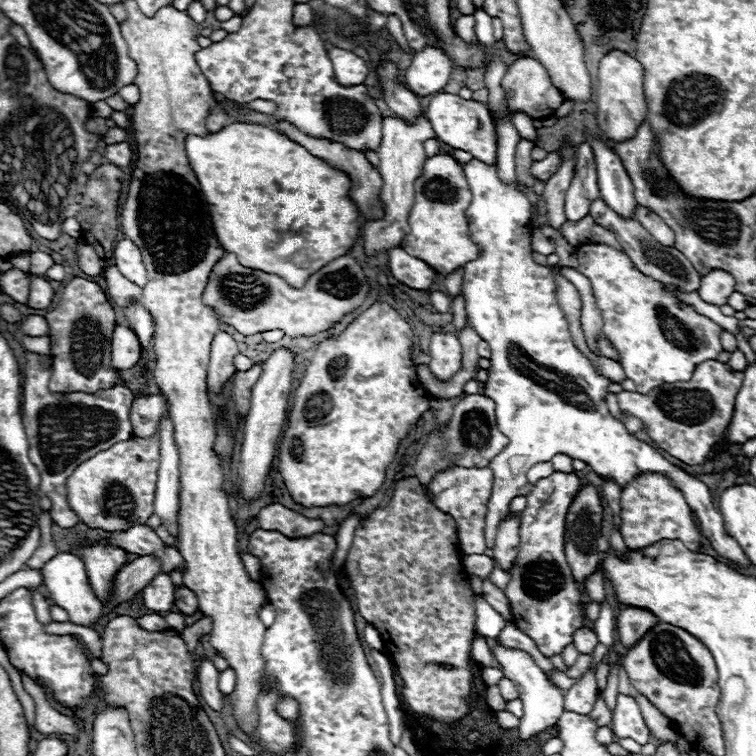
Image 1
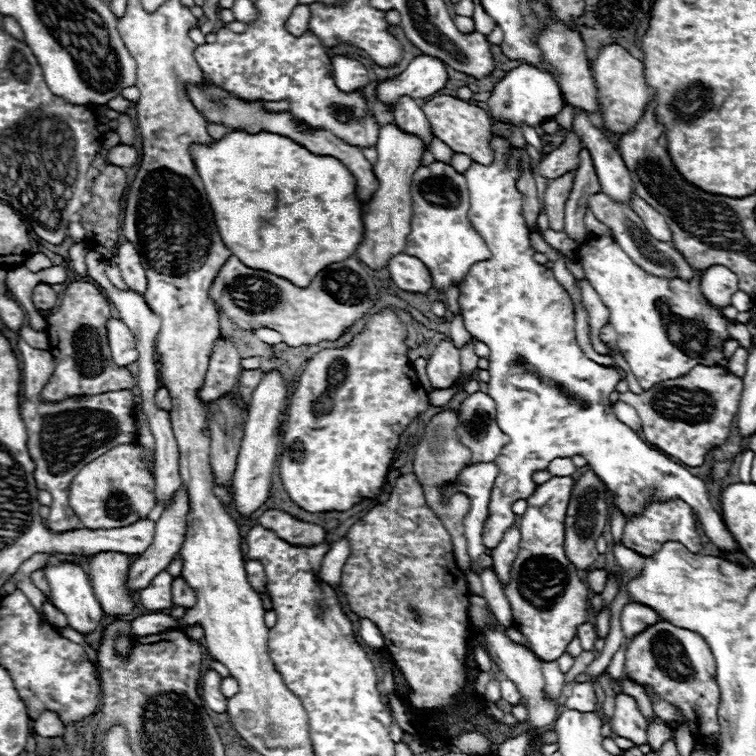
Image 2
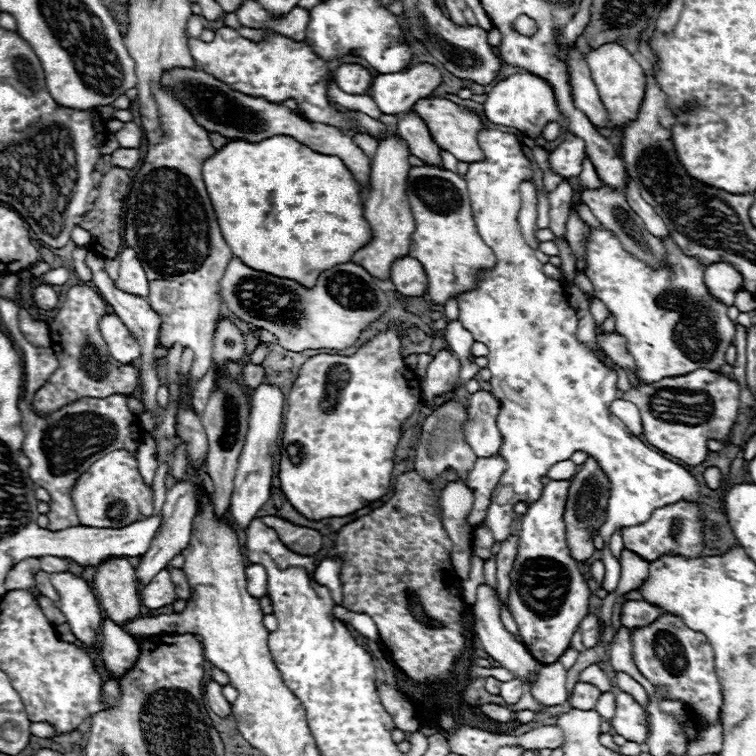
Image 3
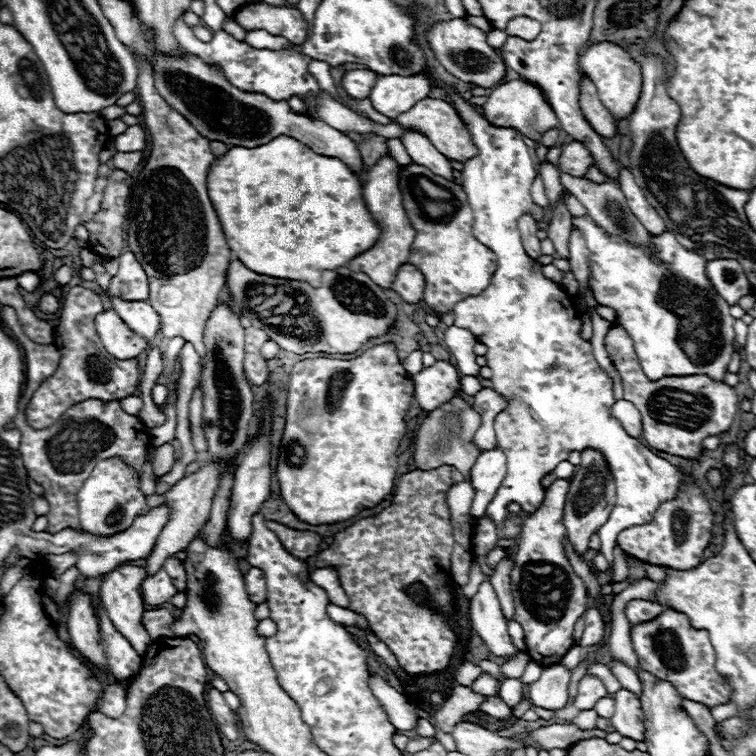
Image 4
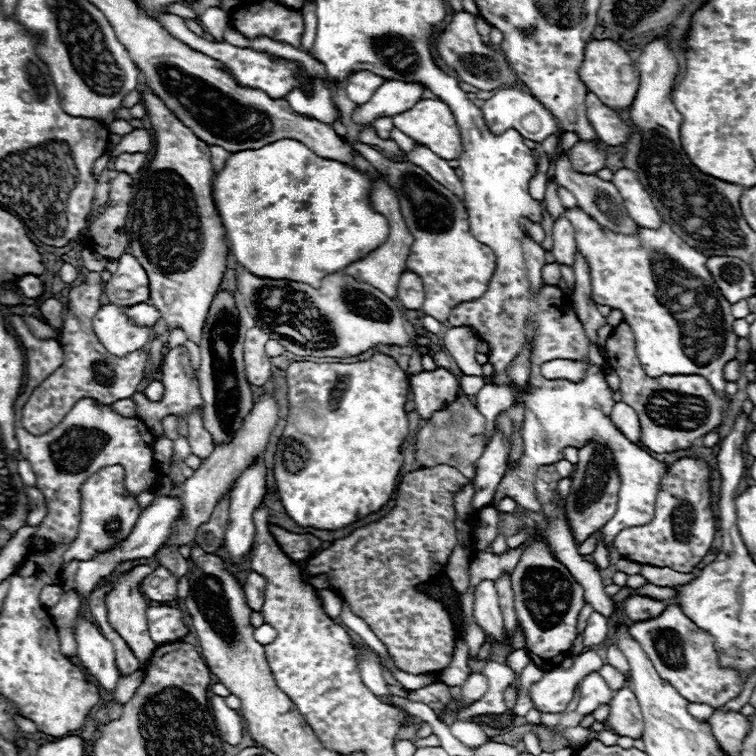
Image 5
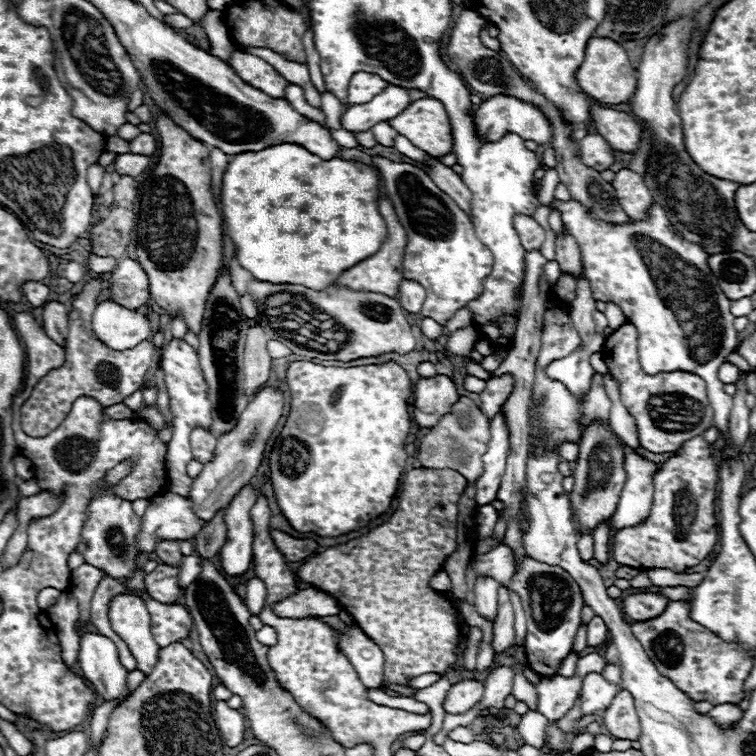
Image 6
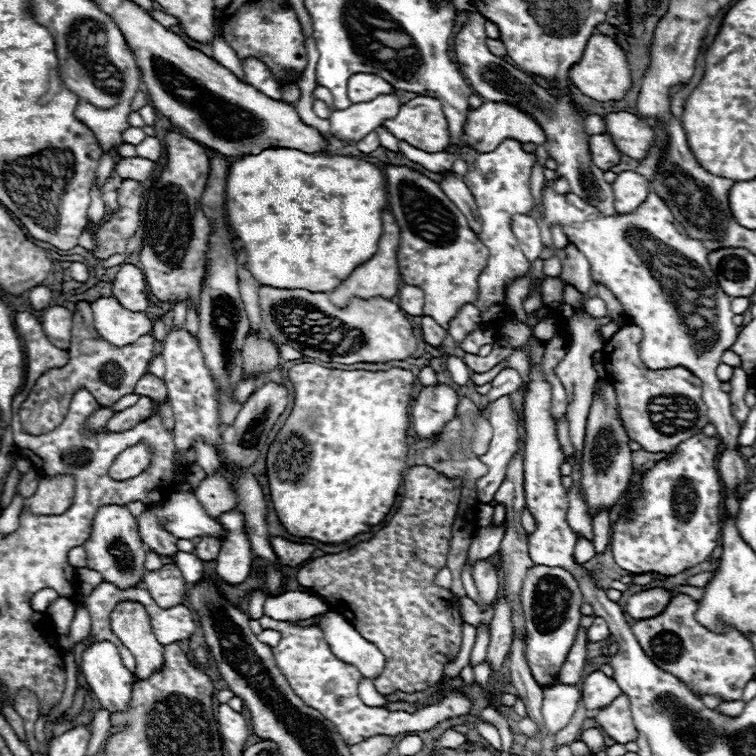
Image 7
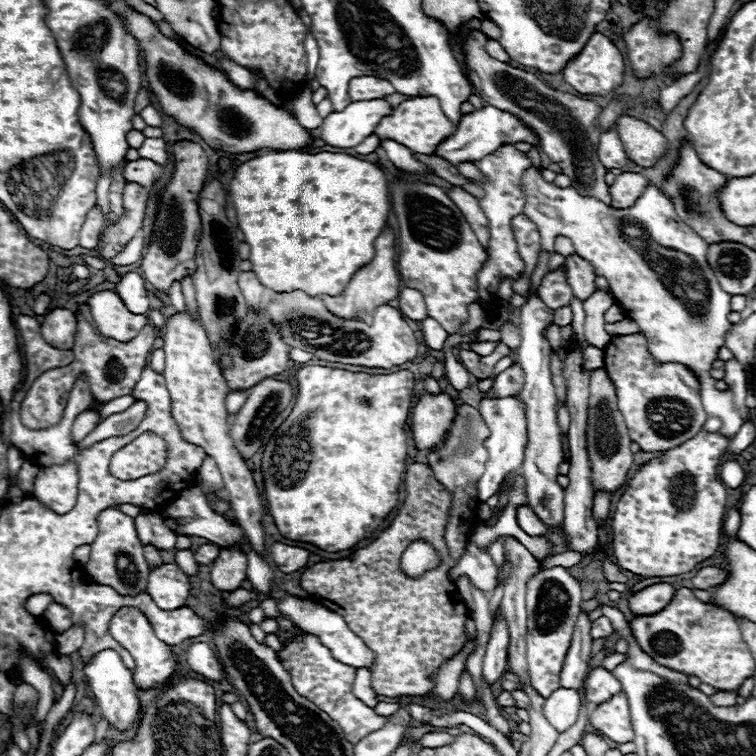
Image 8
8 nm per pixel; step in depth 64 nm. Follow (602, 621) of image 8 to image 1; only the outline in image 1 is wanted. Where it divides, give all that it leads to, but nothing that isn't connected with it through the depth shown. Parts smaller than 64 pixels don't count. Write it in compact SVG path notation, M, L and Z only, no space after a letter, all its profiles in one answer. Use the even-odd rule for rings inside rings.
M578 628L574 632L574 636L572 636L572 644L576 646L576 650L580 654L592 654L596 644L598 644L598 638L596 638L594 630L590 630L590 628Z

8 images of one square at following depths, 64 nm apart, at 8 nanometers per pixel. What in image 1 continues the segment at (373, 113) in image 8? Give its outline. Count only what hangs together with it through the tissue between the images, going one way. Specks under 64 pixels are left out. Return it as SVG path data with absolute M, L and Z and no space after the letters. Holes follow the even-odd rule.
M424 46L412 58L410 68L404 74L404 84L418 96L428 96L442 90L454 70L450 56L436 46Z

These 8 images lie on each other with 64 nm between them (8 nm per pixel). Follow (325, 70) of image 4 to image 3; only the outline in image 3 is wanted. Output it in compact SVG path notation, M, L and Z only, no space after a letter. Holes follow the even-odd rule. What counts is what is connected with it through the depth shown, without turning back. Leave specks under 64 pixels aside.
M334 82L328 86L328 96L332 96L332 100L336 100L340 106L348 106L348 108L356 108L364 114L368 114L370 118L378 118L380 110L374 104L374 100L366 94L346 94L342 92Z

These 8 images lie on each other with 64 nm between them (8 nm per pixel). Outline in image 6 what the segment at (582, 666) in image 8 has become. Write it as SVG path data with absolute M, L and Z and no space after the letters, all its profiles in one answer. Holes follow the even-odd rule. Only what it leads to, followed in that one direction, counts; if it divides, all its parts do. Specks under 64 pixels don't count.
M570 652L564 660L562 660L562 664L560 664L560 674L564 674L564 676L572 676L572 672L574 672L574 668L576 668L576 660L578 660L580 656L578 654L574 654L574 652Z

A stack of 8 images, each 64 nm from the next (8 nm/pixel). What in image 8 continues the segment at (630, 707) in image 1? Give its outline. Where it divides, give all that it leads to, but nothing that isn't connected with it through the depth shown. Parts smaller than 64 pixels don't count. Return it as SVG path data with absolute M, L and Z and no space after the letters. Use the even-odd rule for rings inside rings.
M622 692L612 696L612 700L596 706L596 710L590 714L590 722L602 736L618 744L630 742L634 738L630 712L628 712L628 700Z

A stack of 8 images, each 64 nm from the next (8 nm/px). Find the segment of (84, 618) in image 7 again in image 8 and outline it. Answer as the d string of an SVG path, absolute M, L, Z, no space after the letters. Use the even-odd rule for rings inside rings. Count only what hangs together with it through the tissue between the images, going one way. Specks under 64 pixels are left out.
M76 624L70 626L66 632L56 634L56 652L58 654L72 654L84 644L84 626Z

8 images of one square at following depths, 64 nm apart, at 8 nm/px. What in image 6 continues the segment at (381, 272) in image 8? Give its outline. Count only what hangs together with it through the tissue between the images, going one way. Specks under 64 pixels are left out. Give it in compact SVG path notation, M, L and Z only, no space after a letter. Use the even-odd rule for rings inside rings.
M380 194L378 210L384 216L384 222L386 222L386 228L388 228L388 238L384 240L384 244L380 246L380 250L376 254L368 256L366 260L362 260L362 262L354 264L352 268L348 268L346 272L342 272L340 278L338 278L338 284L346 284L350 288L360 288L360 290L370 290L370 292L380 292L380 294L386 294L390 298L396 298L398 286L400 286L400 280L402 280L402 270L404 270L402 262L404 262L404 250L406 250L406 244L408 244L408 234L406 234L404 226L400 224L398 216L396 216L392 200L386 194Z

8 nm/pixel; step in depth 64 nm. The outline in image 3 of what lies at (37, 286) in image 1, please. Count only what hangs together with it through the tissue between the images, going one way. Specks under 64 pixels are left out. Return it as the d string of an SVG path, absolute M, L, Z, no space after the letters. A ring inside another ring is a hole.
M42 284L34 290L34 302L38 308L44 308L44 310L54 310L56 304L58 304L58 294L52 290L52 286L48 284Z

